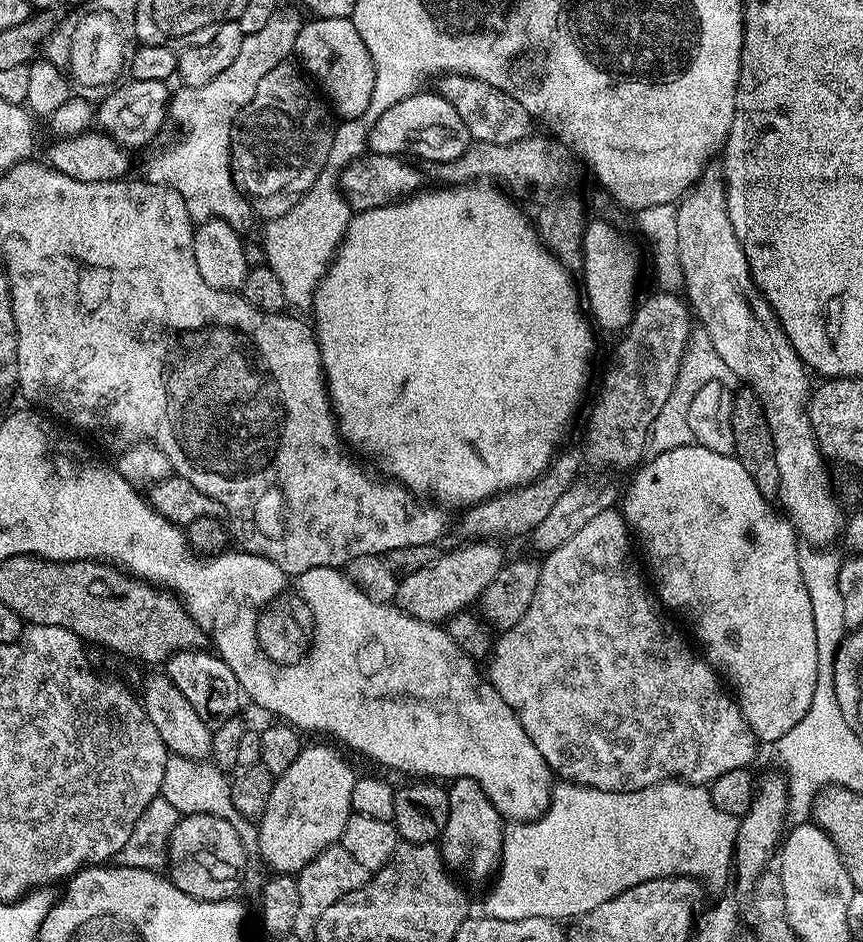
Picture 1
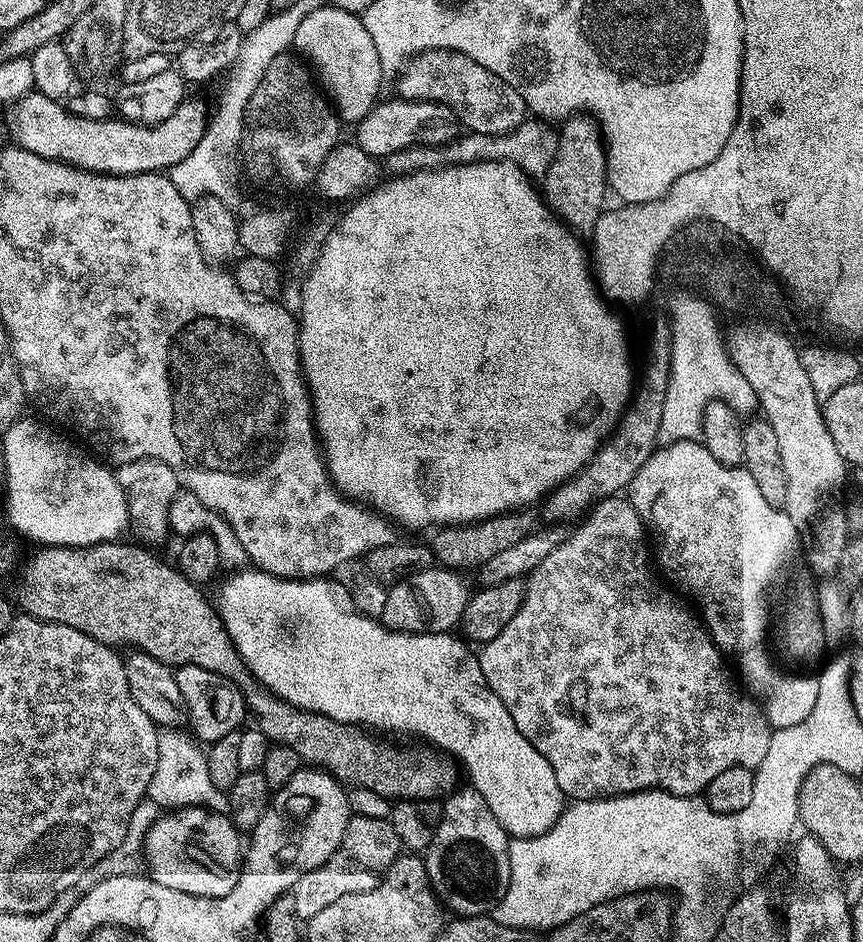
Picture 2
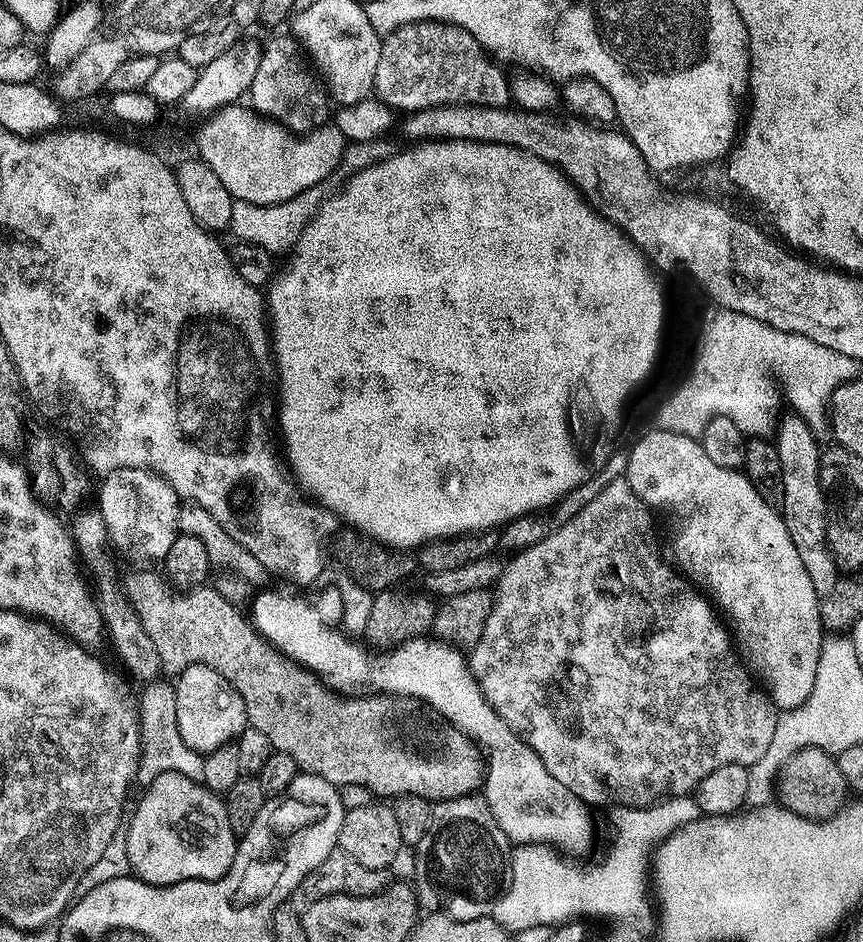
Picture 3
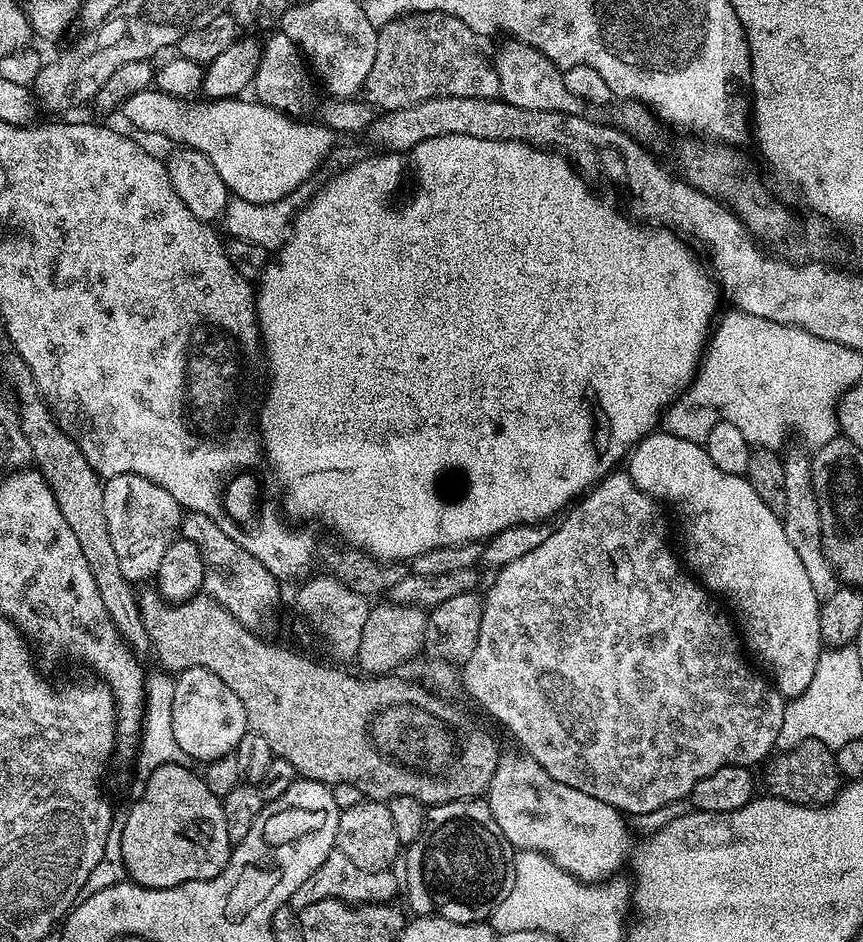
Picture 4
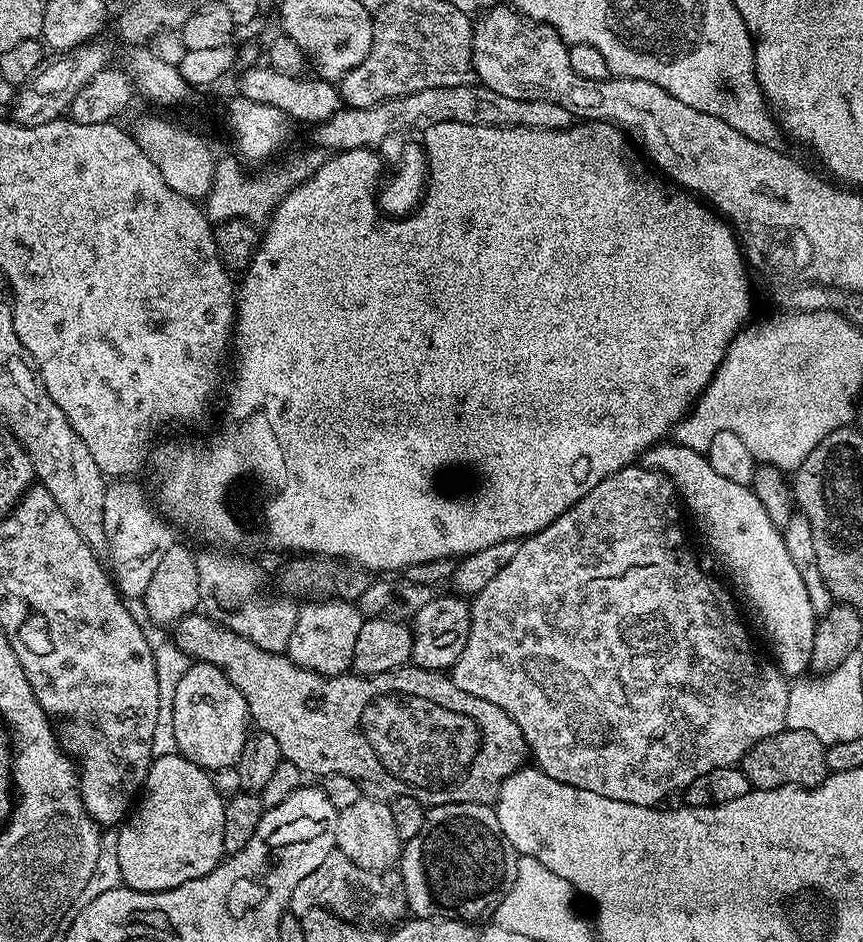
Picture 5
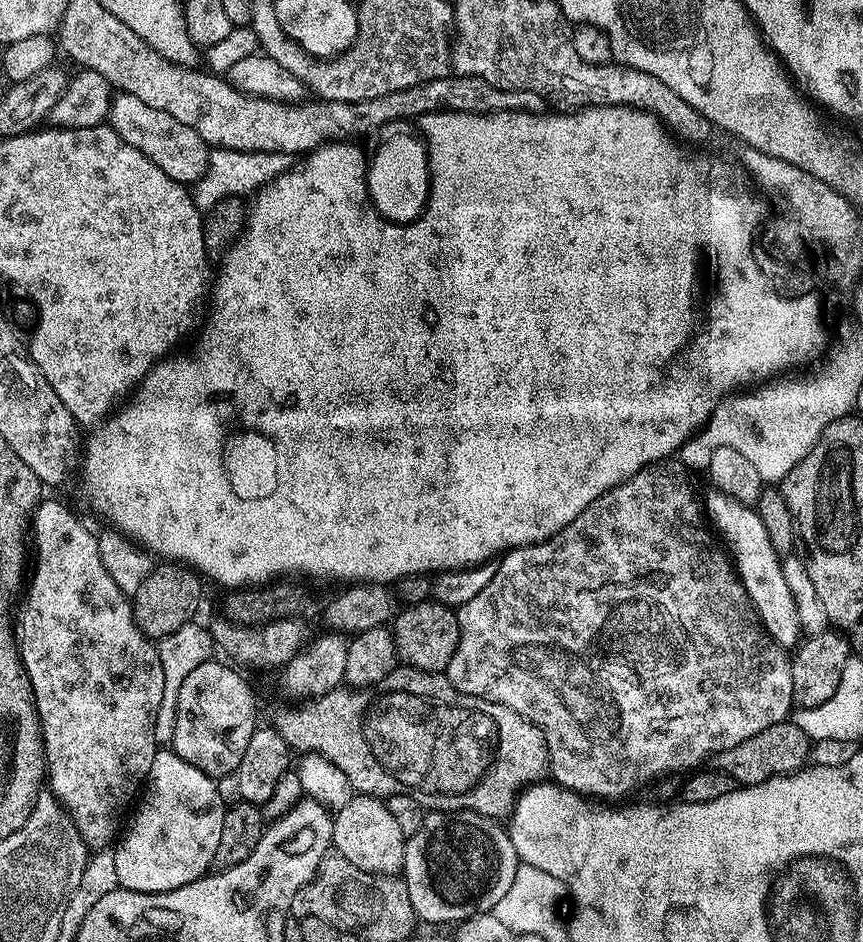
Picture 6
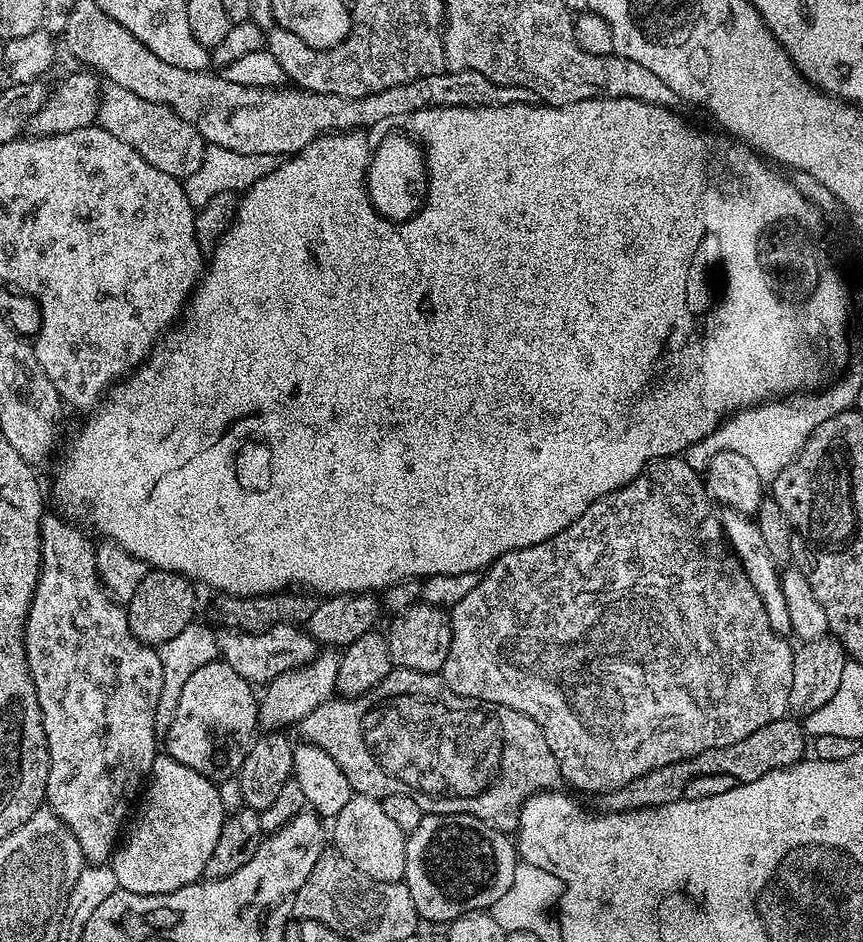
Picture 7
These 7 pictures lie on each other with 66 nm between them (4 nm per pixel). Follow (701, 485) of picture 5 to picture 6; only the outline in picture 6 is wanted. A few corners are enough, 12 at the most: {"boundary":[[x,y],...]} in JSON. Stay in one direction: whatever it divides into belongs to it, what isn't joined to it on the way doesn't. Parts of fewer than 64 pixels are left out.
{"boundary":[[710,491],[706,516],[756,615],[792,650],[802,631],[782,556],[755,507]]}

